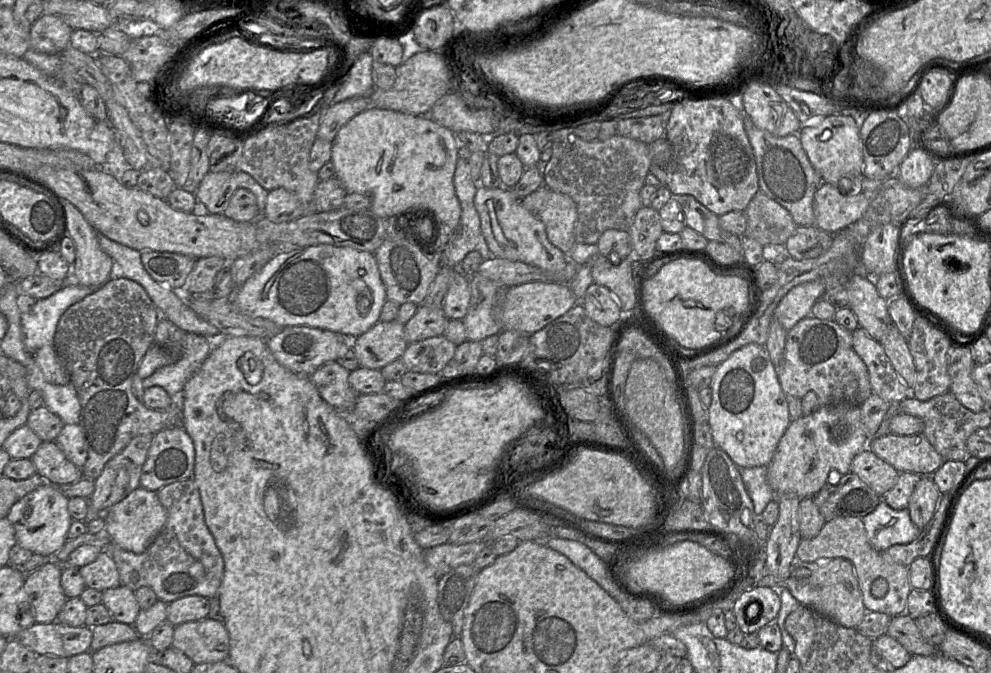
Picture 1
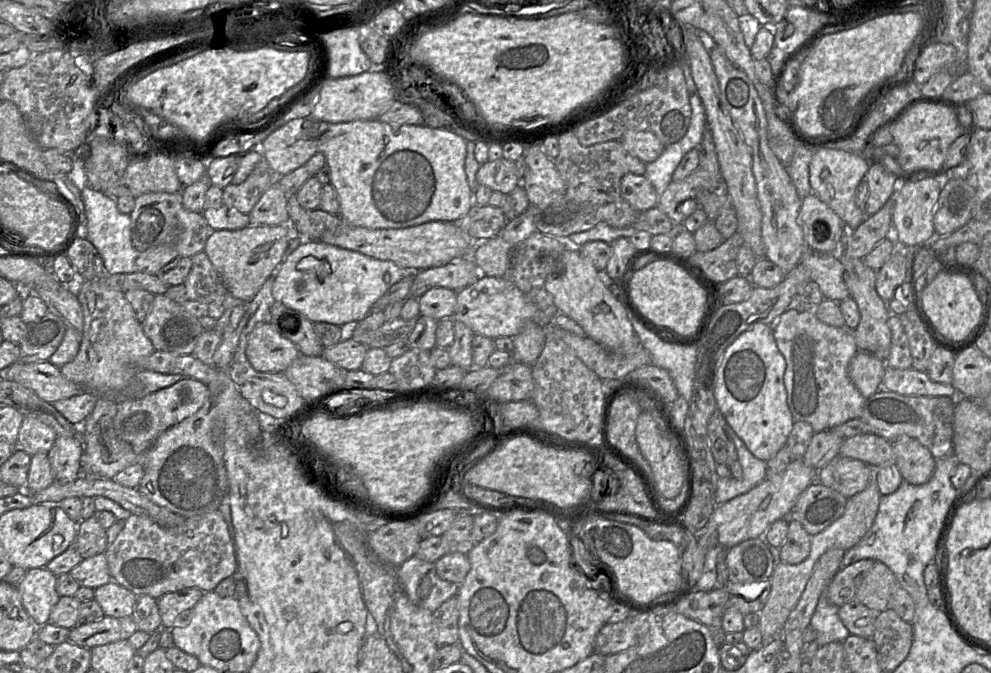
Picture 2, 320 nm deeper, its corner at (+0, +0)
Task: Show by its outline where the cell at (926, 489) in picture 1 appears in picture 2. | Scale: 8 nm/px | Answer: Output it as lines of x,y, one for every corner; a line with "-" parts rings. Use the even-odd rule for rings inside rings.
900,436
892,441
894,462
903,479
913,485
928,482
936,468
936,459
918,440

